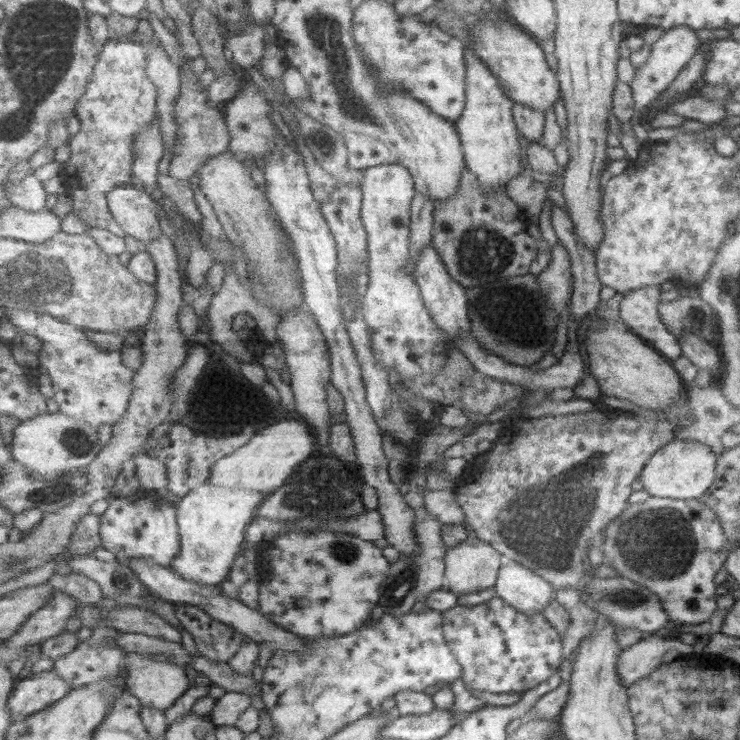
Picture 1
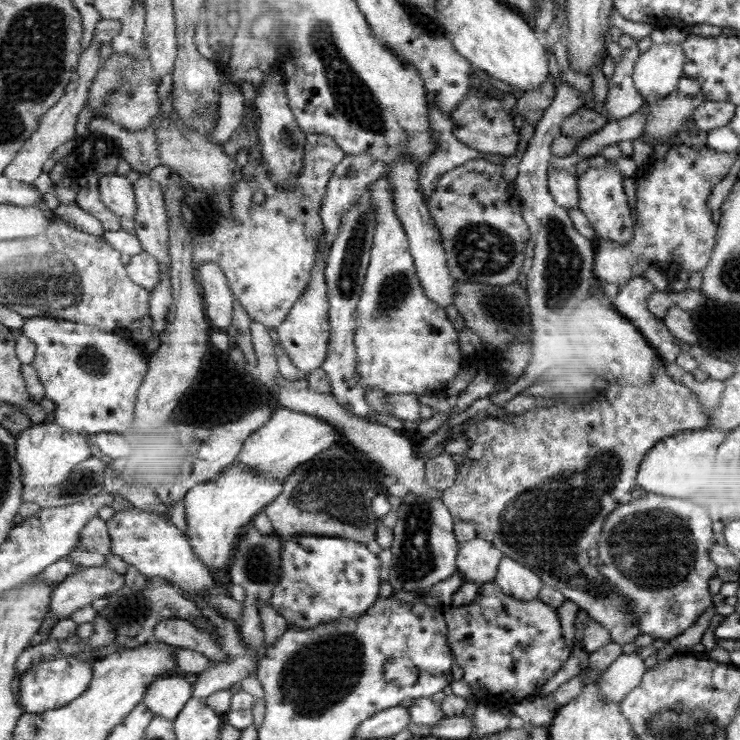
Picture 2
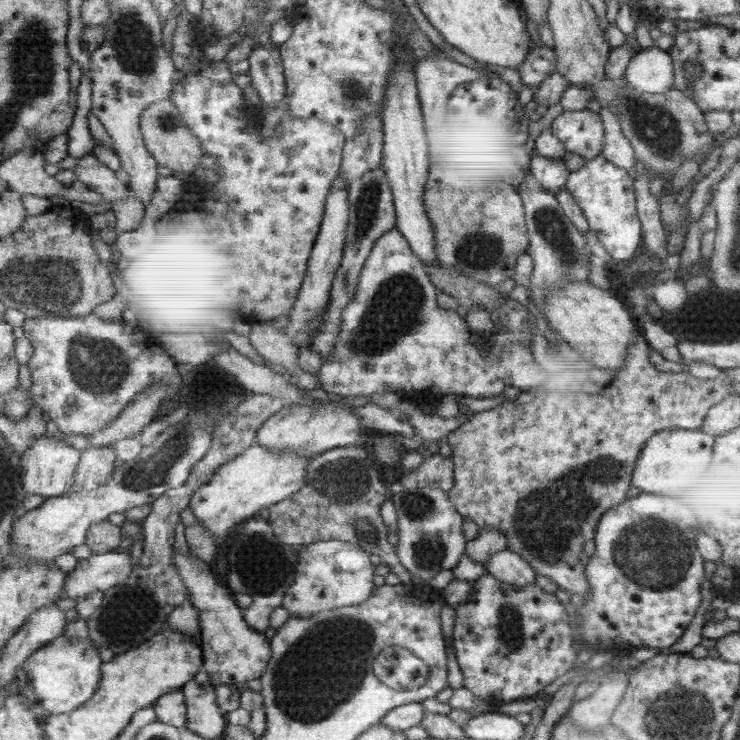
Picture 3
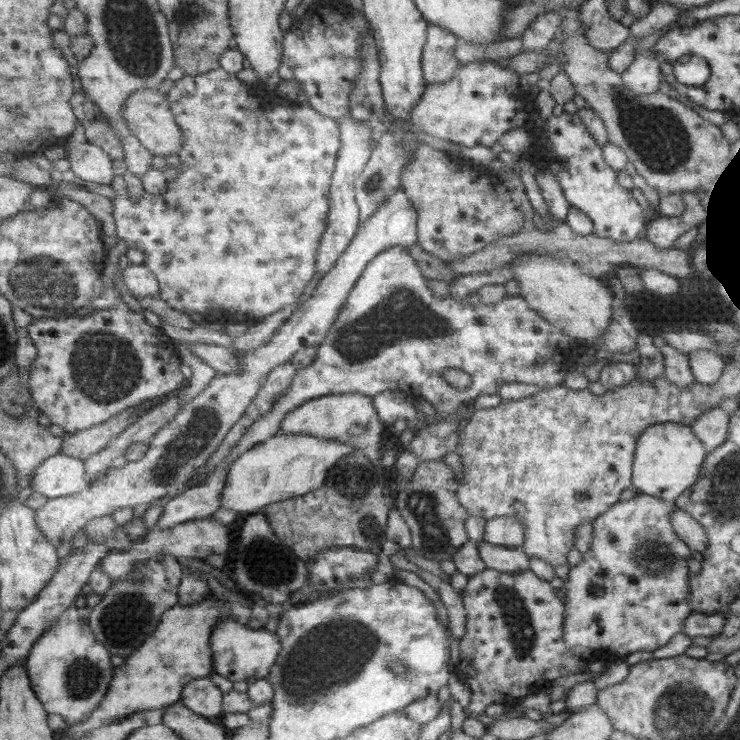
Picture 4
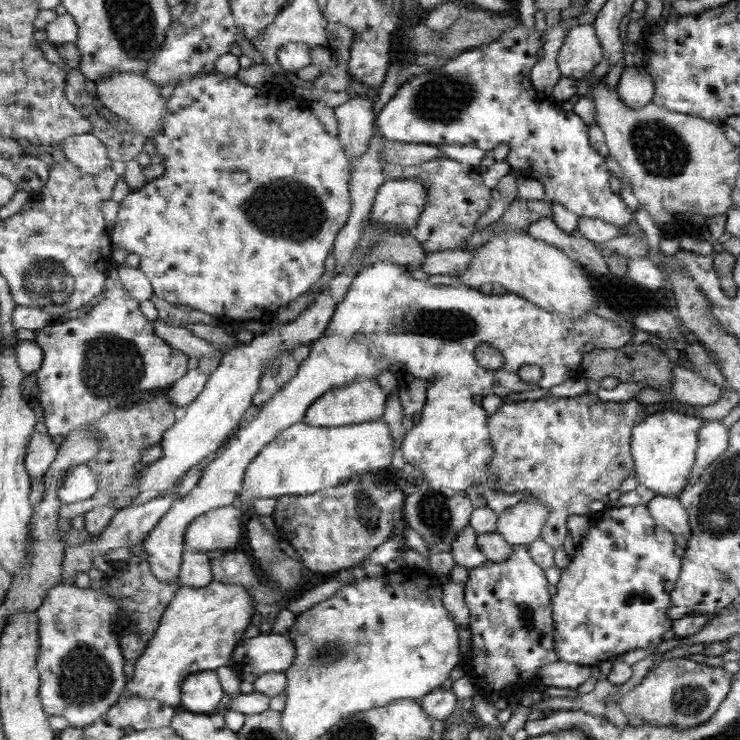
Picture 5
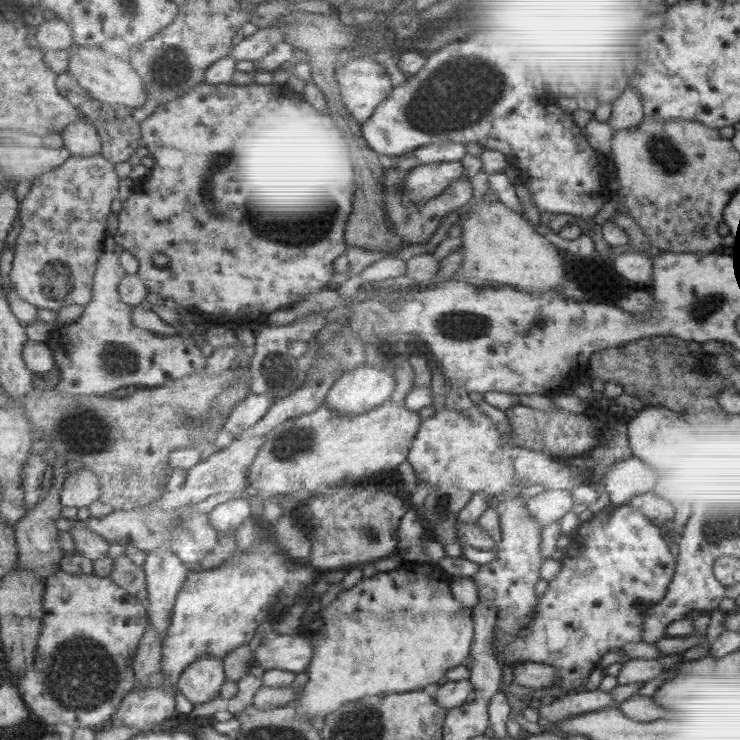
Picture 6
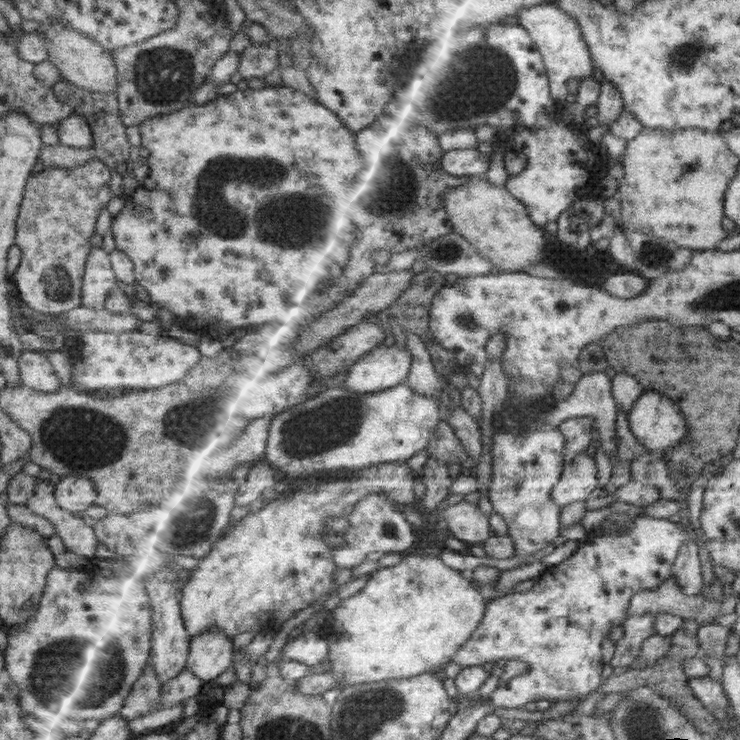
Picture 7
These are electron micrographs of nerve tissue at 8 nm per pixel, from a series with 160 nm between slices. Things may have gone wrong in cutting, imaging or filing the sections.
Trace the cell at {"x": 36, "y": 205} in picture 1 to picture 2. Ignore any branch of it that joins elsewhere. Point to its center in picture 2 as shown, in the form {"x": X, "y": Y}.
{"x": 1, "y": 190}

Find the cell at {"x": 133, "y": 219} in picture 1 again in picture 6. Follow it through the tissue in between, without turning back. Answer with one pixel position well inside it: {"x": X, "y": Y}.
{"x": 83, "y": 139}

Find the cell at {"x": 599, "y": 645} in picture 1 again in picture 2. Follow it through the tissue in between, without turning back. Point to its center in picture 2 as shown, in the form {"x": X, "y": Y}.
{"x": 589, "y": 726}

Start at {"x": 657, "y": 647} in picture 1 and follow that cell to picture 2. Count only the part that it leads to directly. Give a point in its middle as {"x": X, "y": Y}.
{"x": 620, "y": 680}

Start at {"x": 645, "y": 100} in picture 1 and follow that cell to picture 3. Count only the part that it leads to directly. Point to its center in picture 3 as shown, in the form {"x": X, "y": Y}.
{"x": 651, "y": 72}

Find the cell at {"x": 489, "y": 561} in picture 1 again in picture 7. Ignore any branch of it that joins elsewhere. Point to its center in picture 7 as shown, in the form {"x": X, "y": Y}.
{"x": 580, "y": 478}

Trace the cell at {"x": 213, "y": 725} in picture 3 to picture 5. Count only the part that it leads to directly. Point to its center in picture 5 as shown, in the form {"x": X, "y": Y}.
{"x": 203, "y": 694}

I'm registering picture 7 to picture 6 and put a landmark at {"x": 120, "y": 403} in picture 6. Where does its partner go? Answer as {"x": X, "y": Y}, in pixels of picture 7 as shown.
{"x": 117, "y": 409}

